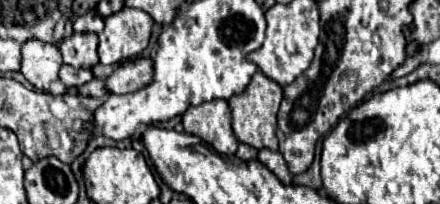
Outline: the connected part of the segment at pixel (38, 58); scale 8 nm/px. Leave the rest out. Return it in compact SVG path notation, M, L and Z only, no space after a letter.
M37 39L21 45L21 73L39 91L49 91L49 85L59 77L61 65L61 53L55 45Z

